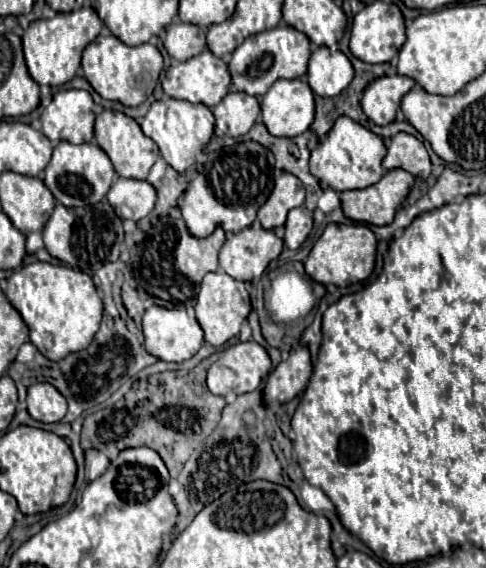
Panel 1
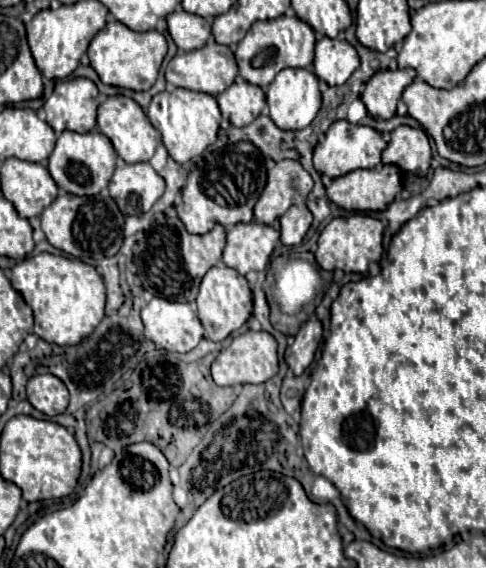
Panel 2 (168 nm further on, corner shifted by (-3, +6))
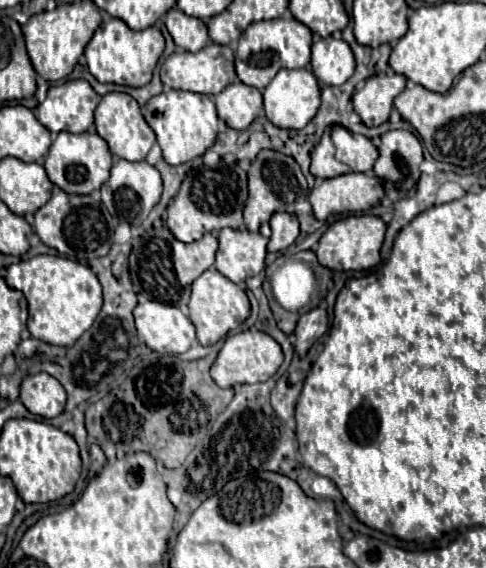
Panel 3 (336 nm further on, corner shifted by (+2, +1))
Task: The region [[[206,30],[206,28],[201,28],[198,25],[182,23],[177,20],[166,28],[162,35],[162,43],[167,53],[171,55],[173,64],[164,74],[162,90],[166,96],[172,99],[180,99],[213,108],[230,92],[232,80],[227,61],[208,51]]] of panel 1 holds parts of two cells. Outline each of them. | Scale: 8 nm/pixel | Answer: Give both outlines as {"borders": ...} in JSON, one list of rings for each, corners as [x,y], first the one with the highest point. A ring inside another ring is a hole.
{"borders":[[[[175,20],[163,33],[162,43],[173,61],[187,61],[207,48],[206,30],[198,25]]],[[[205,48],[200,55],[191,57],[187,61],[173,61],[164,75],[162,90],[166,96],[172,99],[189,101],[193,104],[206,105],[210,108],[218,105],[232,89],[231,74],[228,71],[227,61],[213,55],[211,51],[208,51],[208,48]]]]}

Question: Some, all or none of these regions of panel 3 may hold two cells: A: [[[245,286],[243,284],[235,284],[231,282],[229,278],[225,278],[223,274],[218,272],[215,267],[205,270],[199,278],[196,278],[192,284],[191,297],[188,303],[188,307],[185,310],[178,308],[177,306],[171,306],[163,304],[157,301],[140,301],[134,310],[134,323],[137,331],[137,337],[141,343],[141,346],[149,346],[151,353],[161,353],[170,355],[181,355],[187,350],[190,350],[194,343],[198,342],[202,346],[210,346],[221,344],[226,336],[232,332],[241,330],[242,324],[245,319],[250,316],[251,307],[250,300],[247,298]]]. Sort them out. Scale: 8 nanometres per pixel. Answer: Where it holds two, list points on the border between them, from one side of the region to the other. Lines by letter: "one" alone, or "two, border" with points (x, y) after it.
A: two, border (186, 311), (194, 327), (195, 339), (197, 341)

